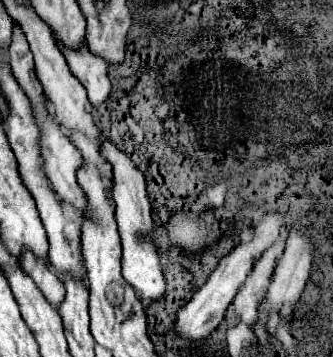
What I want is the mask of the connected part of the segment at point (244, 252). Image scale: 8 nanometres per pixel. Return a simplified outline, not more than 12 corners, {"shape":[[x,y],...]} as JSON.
{"shape":[[264,215],[178,311],[182,337],[206,339],[224,319],[284,215]]}

